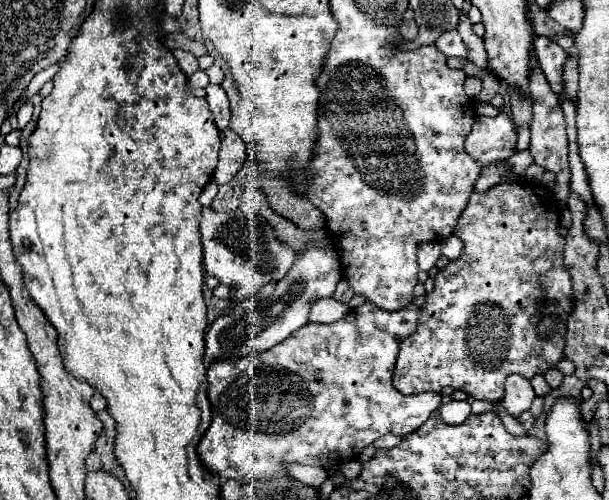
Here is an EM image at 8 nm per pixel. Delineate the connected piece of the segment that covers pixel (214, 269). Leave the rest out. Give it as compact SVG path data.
M202 211L200 221L204 267L208 275L216 277L222 285L230 287L232 301L242 301L254 295L260 287L272 281L280 281L292 267L296 253L278 241L272 225L264 217L246 215L242 211Z

